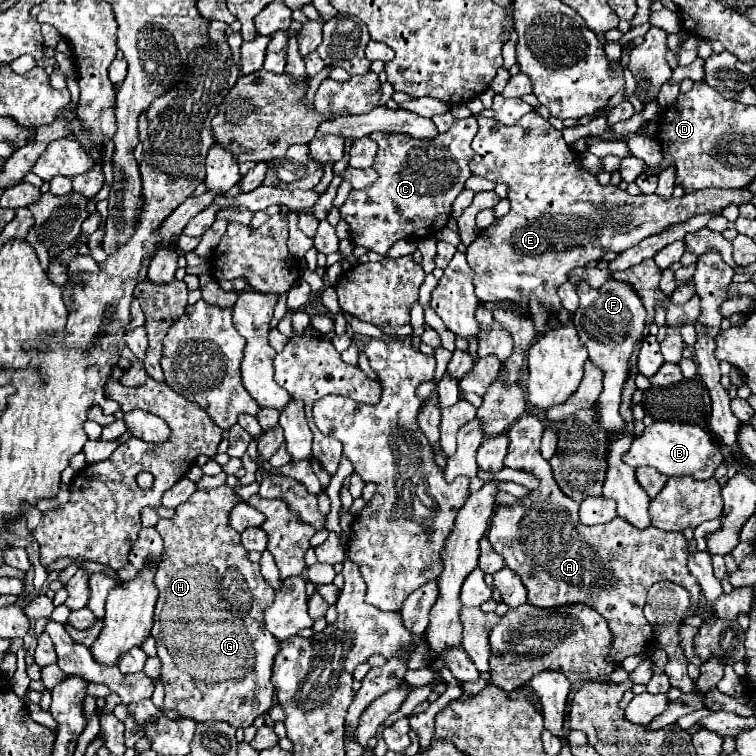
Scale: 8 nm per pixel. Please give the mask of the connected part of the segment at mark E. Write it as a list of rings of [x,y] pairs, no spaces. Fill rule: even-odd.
[[[536,111],[526,113],[518,123],[512,127],[504,127],[504,123],[478,115],[478,133],[472,141],[474,157],[470,161],[472,173],[482,173],[490,181],[508,183],[510,193],[510,211],[492,223],[490,227],[482,229],[478,237],[468,247],[468,263],[474,271],[474,291],[478,301],[498,301],[510,299],[520,303],[522,299],[538,297],[546,311],[560,311],[560,297],[558,287],[568,281],[572,269],[582,267],[590,261],[602,259],[608,251],[626,251],[634,247],[644,237],[664,231],[666,227],[686,221],[688,217],[704,211],[720,213],[728,203],[748,203],[754,195],[742,189],[704,189],[686,193],[682,199],[670,197],[668,201],[660,195],[628,195],[616,185],[600,185],[594,175],[590,175],[582,163],[580,155],[572,151],[562,133],[552,129],[552,125],[540,117]]]

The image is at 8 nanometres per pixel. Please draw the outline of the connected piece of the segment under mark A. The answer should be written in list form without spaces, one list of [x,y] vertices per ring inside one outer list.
[[[524,413],[508,431],[508,455],[504,459],[504,467],[520,469],[520,471],[532,471],[540,477],[540,487],[534,489],[528,497],[520,499],[516,505],[498,505],[496,513],[490,521],[488,539],[498,555],[502,555],[504,563],[516,571],[522,577],[524,587],[528,589],[528,603],[536,607],[556,607],[566,603],[584,603],[592,609],[596,609],[610,625],[610,631],[614,635],[614,647],[610,651],[610,661],[620,663],[628,655],[642,653],[642,649],[650,643],[652,637],[652,625],[646,621],[642,607],[646,605],[646,593],[648,589],[658,581],[678,581],[678,585],[686,587],[692,595],[692,609],[690,615],[698,609],[700,601],[700,585],[688,571],[688,541],[682,533],[676,531],[660,531],[656,527],[646,527],[640,531],[638,527],[628,525],[626,519],[612,519],[612,523],[586,527],[578,521],[578,503],[574,503],[572,497],[564,495],[558,483],[554,481],[552,467],[548,461],[540,455],[540,437],[544,433],[544,423],[536,415]]]

